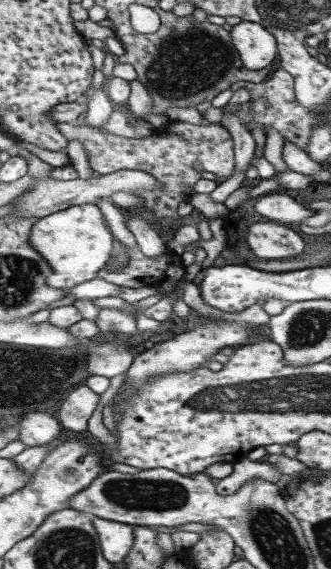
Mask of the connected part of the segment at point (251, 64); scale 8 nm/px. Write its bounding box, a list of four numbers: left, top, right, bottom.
[230,20,278,71]

